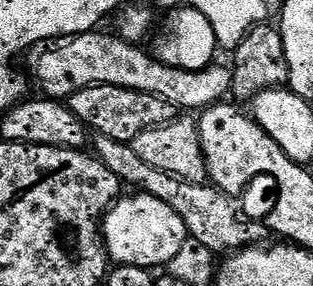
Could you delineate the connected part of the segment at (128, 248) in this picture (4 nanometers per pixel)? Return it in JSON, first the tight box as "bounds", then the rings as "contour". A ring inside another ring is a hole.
{"bounds":[102,194,188,268],"contour":[[[127,194],[119,198],[102,220],[102,236],[106,238],[107,256],[118,265],[165,268],[172,257],[176,257],[180,245],[184,245],[188,237],[184,221],[180,221],[175,210],[168,209],[164,201],[156,201],[156,197],[151,195],[130,194],[134,195]]]}

